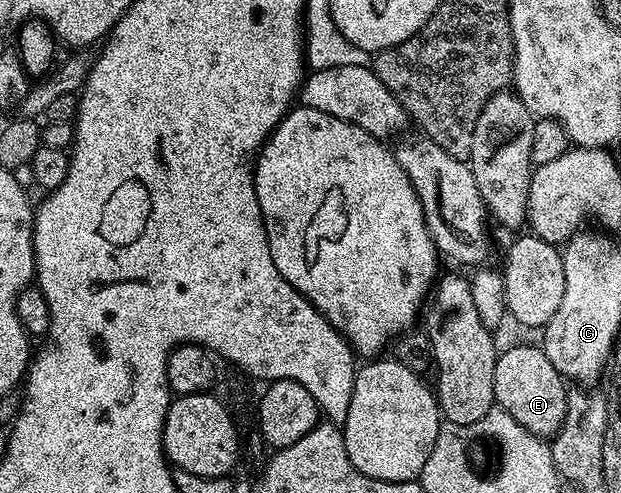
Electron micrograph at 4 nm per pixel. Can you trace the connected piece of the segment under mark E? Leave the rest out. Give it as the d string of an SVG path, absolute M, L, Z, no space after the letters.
M542 345L511 346L495 359L493 392L496 403L539 438L550 440L561 428L567 411L568 389L563 375L549 364L549 356L545 356Z

